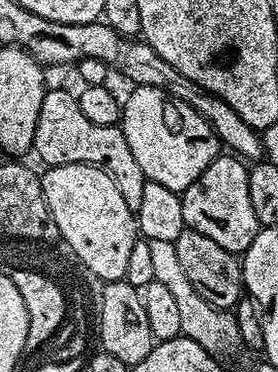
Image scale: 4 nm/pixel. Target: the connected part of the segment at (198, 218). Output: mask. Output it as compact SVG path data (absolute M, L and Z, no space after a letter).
M219 156L190 187L181 191L184 220L187 227L196 232L204 232L220 248L241 255L252 244L260 229L256 212L252 212L252 200L248 197L247 163L237 156Z

